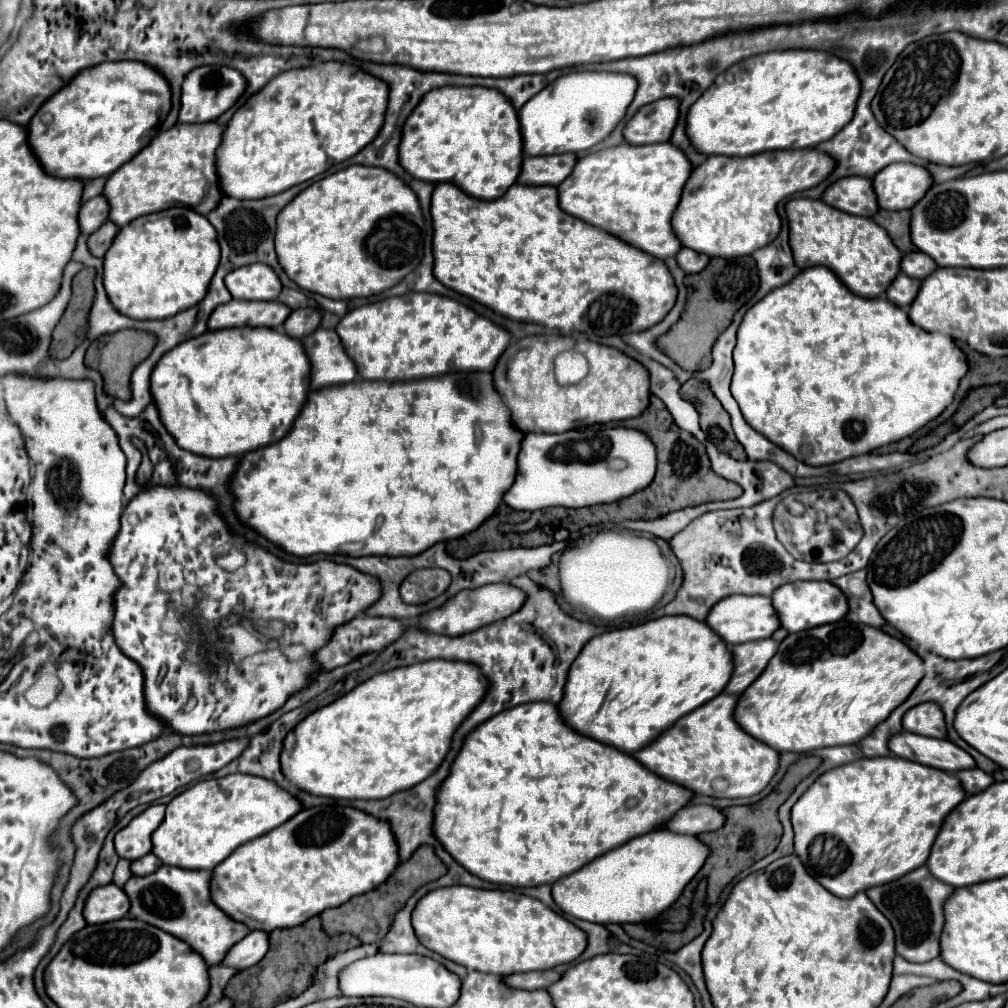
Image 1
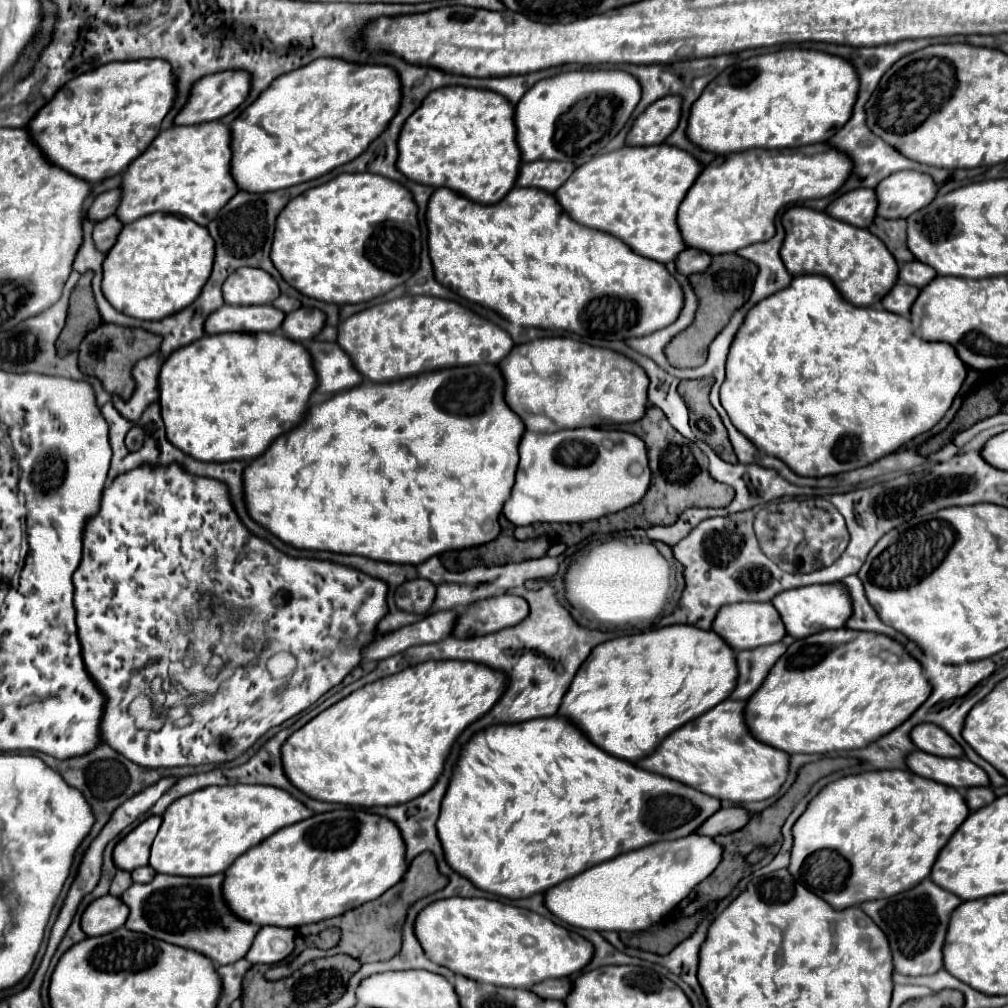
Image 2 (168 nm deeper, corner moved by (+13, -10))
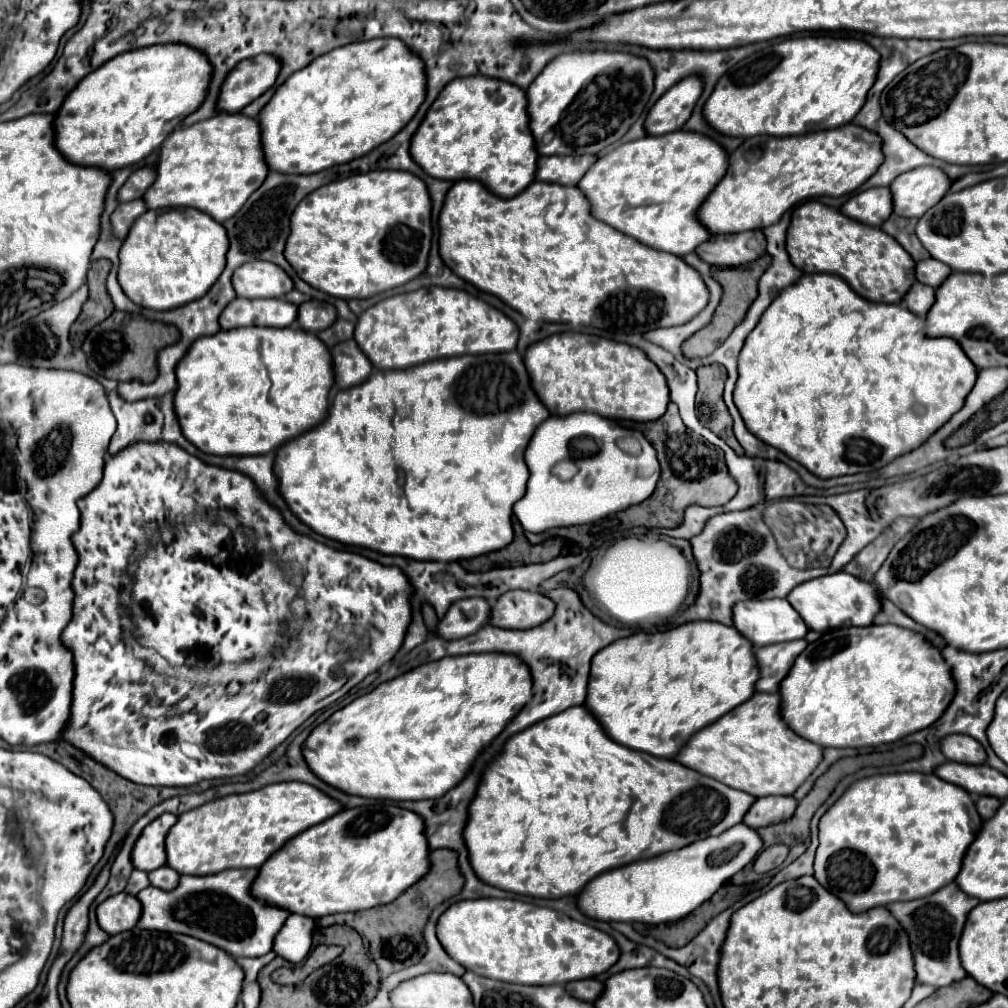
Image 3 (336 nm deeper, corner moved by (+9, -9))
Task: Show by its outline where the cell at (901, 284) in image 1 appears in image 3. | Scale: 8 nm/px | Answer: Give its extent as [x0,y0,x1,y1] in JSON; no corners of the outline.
[902,283,934,317]

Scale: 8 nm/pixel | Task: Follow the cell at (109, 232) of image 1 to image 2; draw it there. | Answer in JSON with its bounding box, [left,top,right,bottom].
[94,214,124,252]

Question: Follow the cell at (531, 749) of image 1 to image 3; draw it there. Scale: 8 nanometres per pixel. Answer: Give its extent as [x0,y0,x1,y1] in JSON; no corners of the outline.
[462,705,754,899]

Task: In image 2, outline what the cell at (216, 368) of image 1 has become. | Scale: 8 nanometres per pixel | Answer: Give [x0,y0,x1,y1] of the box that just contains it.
[160,332,318,462]

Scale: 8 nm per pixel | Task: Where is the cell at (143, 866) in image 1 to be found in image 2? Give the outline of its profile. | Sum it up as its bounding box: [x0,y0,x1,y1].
[132,866,156,882]

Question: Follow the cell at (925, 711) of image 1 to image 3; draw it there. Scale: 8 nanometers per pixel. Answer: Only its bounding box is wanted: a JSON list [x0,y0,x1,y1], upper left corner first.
[940,735,986,765]

